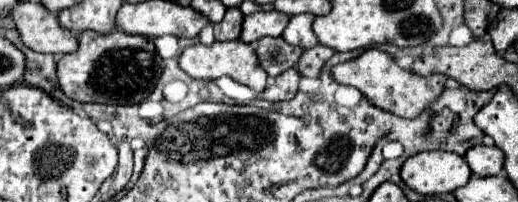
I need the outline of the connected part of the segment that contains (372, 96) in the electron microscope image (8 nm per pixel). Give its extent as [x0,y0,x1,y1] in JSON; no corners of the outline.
[332,47,448,119]

